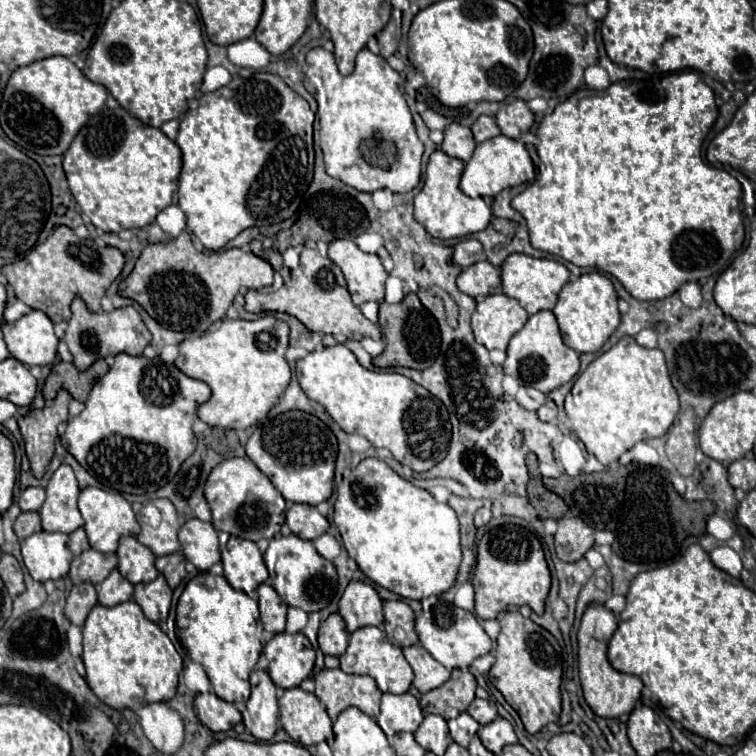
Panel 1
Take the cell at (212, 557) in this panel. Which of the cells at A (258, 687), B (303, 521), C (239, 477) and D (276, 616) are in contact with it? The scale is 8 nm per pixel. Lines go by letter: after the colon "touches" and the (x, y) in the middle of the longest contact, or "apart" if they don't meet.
A: apart
B: apart
C: touches (214, 526)
D: apart

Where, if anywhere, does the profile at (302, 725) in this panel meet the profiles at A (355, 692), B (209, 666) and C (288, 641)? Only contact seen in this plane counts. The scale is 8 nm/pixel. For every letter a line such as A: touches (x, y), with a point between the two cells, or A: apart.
A: touches (324, 707)
B: apart
C: touches (290, 688)

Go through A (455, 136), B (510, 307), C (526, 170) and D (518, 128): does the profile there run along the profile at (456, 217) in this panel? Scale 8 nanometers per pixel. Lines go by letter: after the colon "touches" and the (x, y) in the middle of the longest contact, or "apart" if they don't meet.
A: touches (451, 156)
B: apart
C: touches (463, 191)
D: apart

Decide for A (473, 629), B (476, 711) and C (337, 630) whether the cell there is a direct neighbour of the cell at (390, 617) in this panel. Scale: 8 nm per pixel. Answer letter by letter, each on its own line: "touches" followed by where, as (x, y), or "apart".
A: touches (415, 631)
B: apart
C: apart

